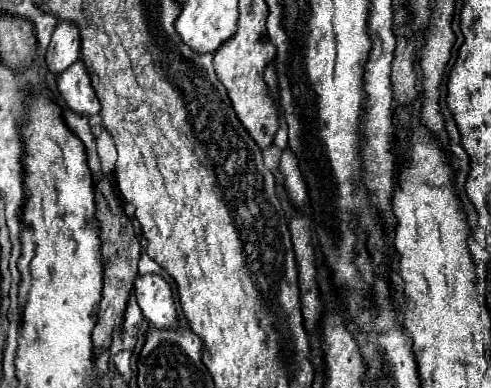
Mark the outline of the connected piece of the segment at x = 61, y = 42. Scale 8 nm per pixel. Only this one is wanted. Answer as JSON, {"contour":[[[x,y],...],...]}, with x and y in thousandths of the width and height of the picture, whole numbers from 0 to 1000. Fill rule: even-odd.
{"contour":[[[122,54],[102,121],[94,131],[94,162],[102,173],[102,183],[110,188],[126,188],[130,178],[138,178],[151,157],[163,152],[163,75],[151,54]]]}

